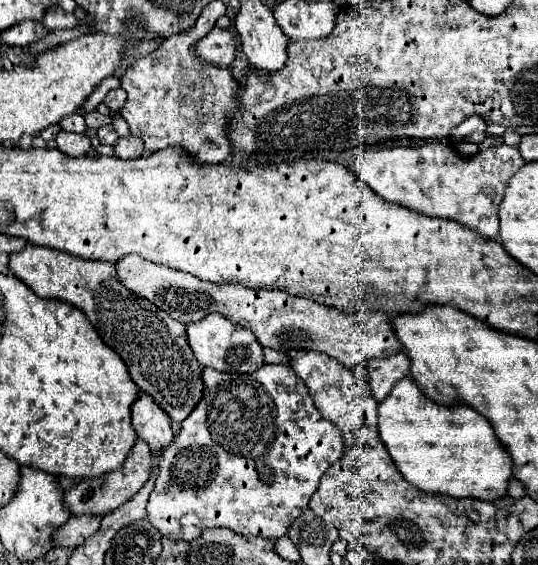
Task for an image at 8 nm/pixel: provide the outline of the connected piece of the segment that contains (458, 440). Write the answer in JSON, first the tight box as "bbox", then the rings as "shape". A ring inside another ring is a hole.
{"bbox":[378,377,512,501],"shape":[[[404,377],[396,383],[388,399],[378,405],[378,411],[380,439],[404,479],[414,487],[456,499],[476,497],[496,501],[508,495],[512,459],[508,459],[508,451],[496,443],[496,433],[488,419],[472,411],[472,407],[440,407],[416,387],[412,377]]]}

